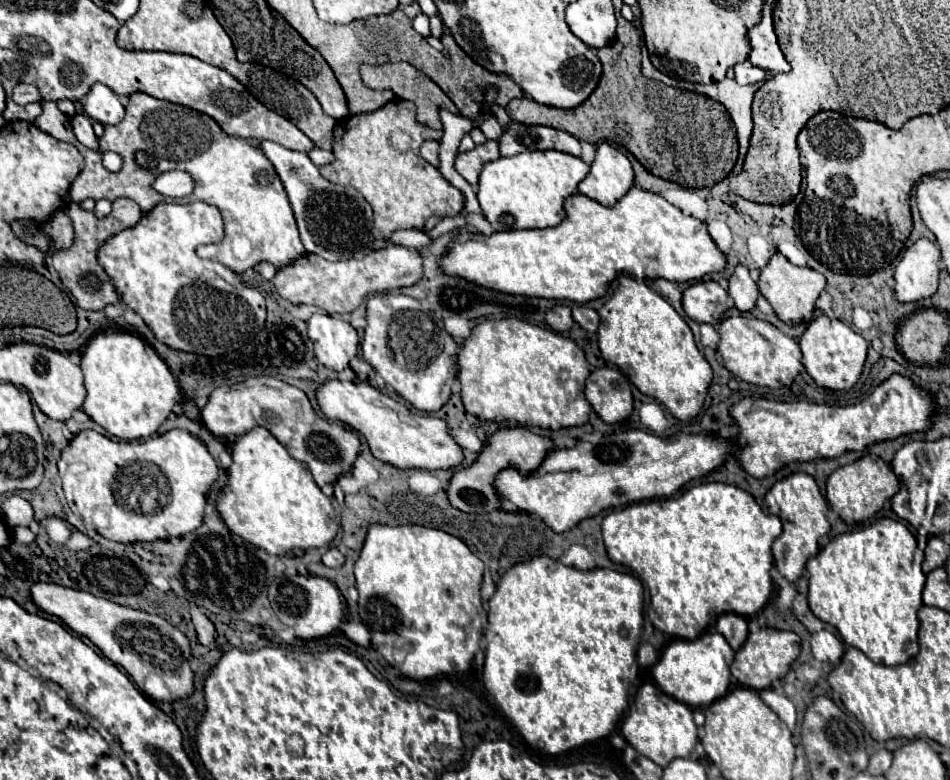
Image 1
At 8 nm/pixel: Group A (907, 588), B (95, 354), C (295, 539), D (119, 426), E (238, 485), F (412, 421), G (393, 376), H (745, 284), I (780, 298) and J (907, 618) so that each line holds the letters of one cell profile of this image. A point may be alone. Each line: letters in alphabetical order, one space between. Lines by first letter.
A J
B D
C E
F
G
H
I

